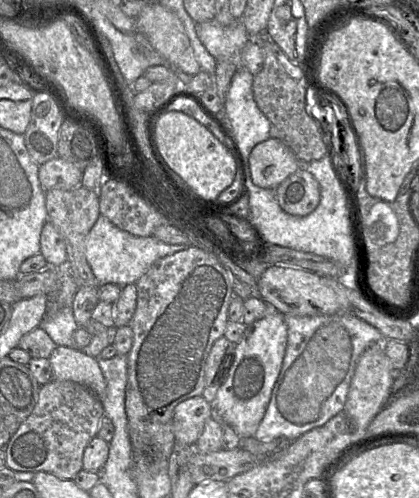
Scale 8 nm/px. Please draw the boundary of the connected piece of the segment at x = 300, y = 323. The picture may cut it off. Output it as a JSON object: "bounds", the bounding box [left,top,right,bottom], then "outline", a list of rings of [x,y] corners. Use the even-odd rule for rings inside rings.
{"bounds":[253,314,385,442],"outline":[[[352,314],[284,316],[287,325],[287,346],[282,367],[274,384],[265,415],[253,436],[261,442],[271,441],[278,437],[294,441],[308,431],[323,426],[332,417],[344,411],[349,386],[359,357],[369,346],[385,340],[377,328]]]}

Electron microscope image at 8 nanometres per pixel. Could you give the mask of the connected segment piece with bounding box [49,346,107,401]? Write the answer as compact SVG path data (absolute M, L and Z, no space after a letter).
M56 346L49 360L53 379L82 384L102 401L107 383L95 357L85 354L82 349Z

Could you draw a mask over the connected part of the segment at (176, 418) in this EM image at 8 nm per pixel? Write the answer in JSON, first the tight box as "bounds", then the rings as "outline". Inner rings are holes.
{"bounds":[173,395,212,446],"outline":[[[203,395],[180,402],[173,413],[175,443],[195,446],[211,415],[212,404]]]}

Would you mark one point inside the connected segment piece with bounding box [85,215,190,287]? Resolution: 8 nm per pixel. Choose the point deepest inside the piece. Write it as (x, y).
(115, 256)

